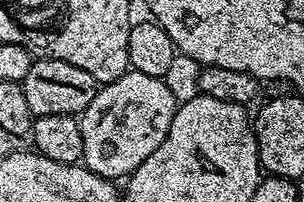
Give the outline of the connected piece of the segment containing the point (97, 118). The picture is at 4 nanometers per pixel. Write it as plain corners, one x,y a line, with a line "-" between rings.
127,70
112,83
99,87
96,98
92,98
80,113
85,167
115,182
138,169
140,162
144,162
144,158
164,142
172,126
176,99
166,83
165,79

